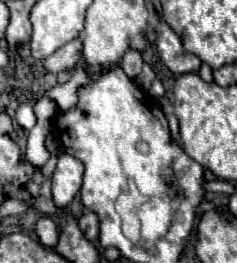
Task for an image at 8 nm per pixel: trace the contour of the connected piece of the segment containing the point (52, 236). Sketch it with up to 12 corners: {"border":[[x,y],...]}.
{"border":[[47,215],[37,221],[43,245],[57,245],[57,227]]}

